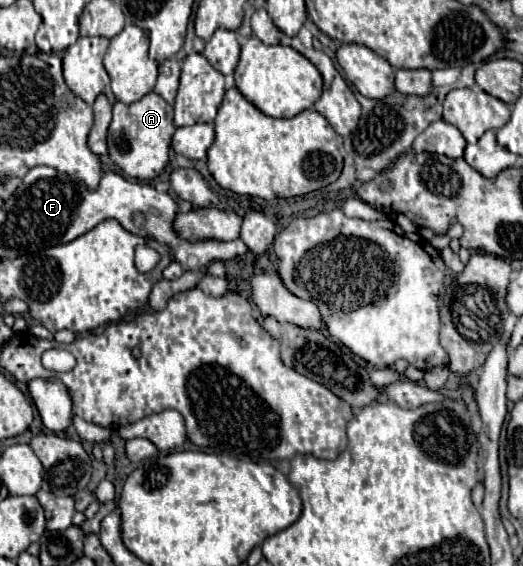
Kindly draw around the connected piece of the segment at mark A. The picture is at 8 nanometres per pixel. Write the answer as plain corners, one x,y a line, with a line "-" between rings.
156,93
144,95
140,101
130,105
116,101
112,123
108,127
108,153
110,159
130,177
140,181
150,181
160,175
168,163
172,133
176,131
172,123
174,109

